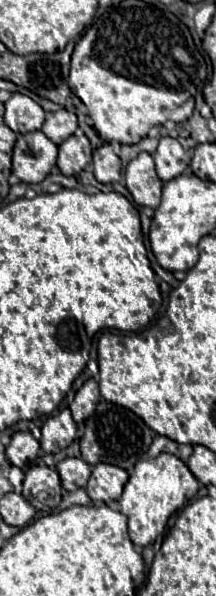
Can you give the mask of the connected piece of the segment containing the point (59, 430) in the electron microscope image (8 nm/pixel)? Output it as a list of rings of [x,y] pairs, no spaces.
[[[61,408],[43,422],[43,426],[41,426],[41,434],[43,434],[41,436],[41,448],[45,452],[57,454],[78,438],[77,430],[69,408]]]

